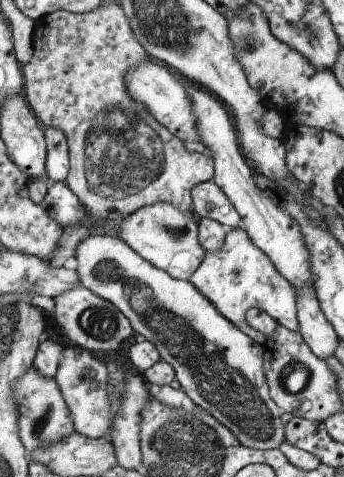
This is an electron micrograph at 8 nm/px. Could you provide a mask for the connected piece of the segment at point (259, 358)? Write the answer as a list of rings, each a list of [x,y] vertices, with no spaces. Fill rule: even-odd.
[[[86,237],[75,252],[78,275],[83,287],[103,299],[114,303],[125,317],[129,318],[135,336],[153,342],[160,352],[160,359],[173,367],[180,387],[189,399],[218,422],[227,426],[244,446],[268,450],[278,448],[285,440],[281,414],[284,413],[272,397],[264,369],[264,346],[241,332],[224,314],[214,306],[210,299],[199,292],[189,280],[178,280],[165,270],[145,261],[119,237]]]

